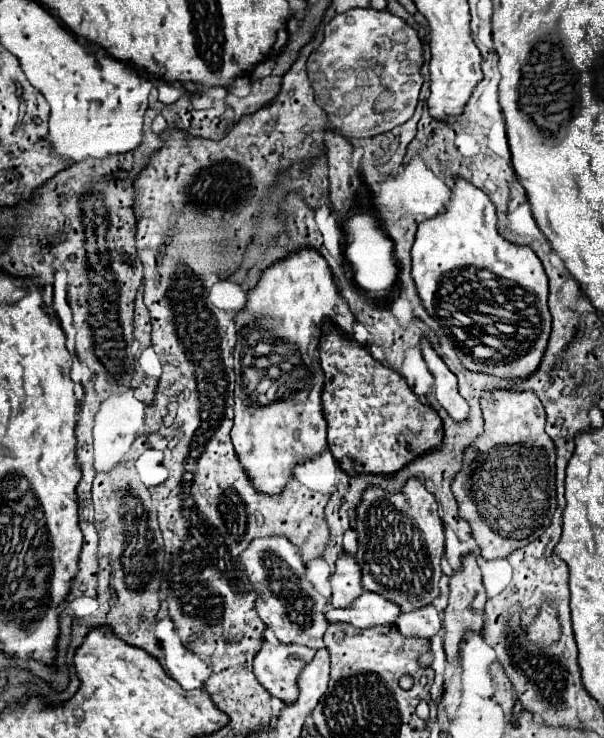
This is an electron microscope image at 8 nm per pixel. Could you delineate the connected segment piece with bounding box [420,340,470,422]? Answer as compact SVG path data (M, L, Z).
M422 340L422 358L428 366L428 370L434 376L434 386L436 386L436 398L440 406L448 412L448 416L456 422L468 420L468 402L458 394L458 382L456 376L448 370L448 366L442 362L442 358L432 350L428 340Z

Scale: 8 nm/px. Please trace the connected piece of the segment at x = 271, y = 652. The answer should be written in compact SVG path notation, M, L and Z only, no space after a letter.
M264 642L262 652L254 658L254 676L272 696L294 704L298 700L298 676L314 654L316 650L298 644L272 646Z

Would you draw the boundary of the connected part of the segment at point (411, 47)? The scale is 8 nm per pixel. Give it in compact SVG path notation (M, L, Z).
M354 8L326 24L322 44L308 58L308 78L318 106L346 138L372 138L412 118L420 88L424 48L418 32L388 10Z

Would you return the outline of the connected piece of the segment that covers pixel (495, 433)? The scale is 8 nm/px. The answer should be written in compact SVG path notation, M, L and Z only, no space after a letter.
M494 390L482 398L484 434L466 450L460 474L454 480L452 492L460 504L460 516L472 526L472 536L486 560L508 558L514 550L530 544L550 526L556 510L556 452L554 442L546 436L544 406L534 392Z

